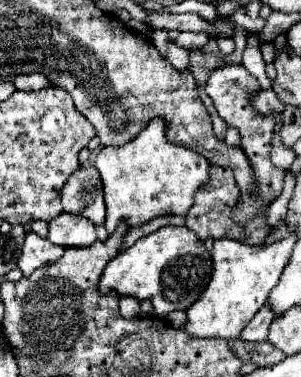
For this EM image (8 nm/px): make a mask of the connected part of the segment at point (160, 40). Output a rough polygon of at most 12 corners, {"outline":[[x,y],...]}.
{"outline":[[155,29],[152,42],[163,58],[169,43],[168,31]]}

